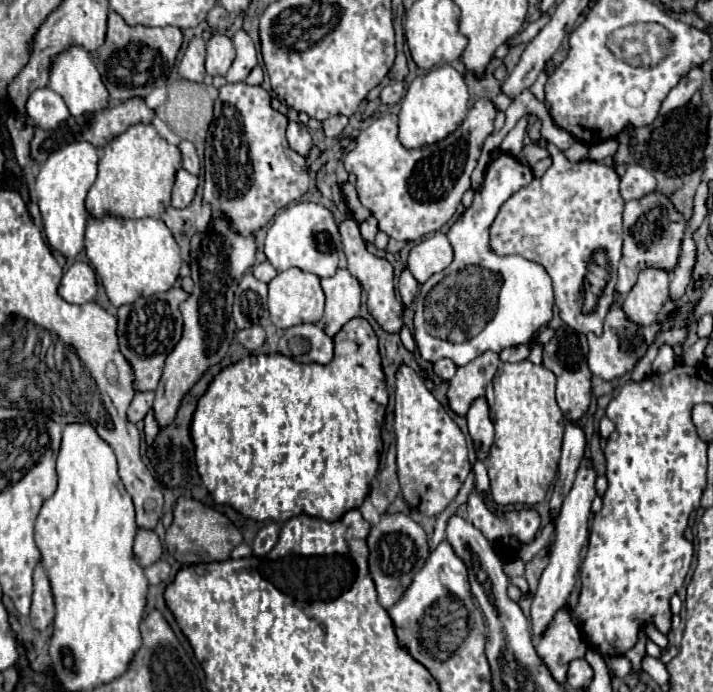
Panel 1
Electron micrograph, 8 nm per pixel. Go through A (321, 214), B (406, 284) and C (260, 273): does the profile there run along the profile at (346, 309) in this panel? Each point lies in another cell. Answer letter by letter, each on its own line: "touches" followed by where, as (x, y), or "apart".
A: touches (331, 275)
B: apart
C: apart

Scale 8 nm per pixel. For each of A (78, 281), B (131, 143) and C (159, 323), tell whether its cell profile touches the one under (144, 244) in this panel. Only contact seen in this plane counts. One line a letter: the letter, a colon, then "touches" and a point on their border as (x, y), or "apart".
A: touches (94, 271)
B: touches (125, 219)
C: touches (147, 295)

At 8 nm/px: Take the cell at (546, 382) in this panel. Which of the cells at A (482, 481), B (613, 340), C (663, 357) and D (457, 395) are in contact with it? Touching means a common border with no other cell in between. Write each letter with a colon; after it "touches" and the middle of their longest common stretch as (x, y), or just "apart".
A: touches (488, 476)
B: apart
C: apart
D: touches (491, 379)

